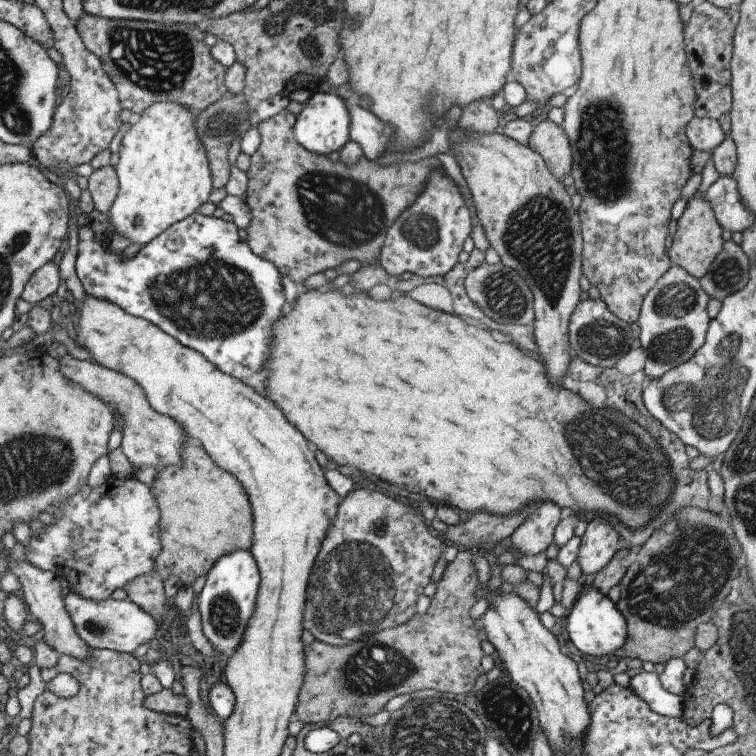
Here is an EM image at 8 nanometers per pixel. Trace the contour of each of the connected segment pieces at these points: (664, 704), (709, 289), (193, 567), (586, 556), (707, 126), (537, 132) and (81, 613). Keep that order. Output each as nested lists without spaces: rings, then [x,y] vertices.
[[[648,666],[643,670],[631,674],[629,687],[635,690],[653,711],[672,717],[684,715],[684,697],[672,694],[661,685],[659,673]]]
[[[732,239],[726,241],[708,272],[699,280],[702,290],[710,298],[723,301],[748,284],[749,265],[749,258],[742,251],[742,247]]]
[[[186,443],[181,452],[181,465],[163,466],[159,477],[150,484],[161,514],[159,539],[162,545],[152,574],[163,581],[168,576],[176,576],[185,587],[206,575],[221,556],[251,548],[253,514],[248,493],[240,481],[220,468],[204,447]]]
[[[596,515],[589,519],[586,530],[581,536],[577,559],[582,566],[582,573],[597,573],[617,553],[620,535],[614,529],[613,520],[606,517]]]
[[[694,117],[685,128],[689,145],[694,150],[714,150],[726,137],[716,119]]]
[[[547,116],[535,122],[528,143],[546,163],[548,170],[560,181],[570,172],[572,151],[566,131],[562,125],[552,122]]]
[[[70,591],[65,597],[65,609],[74,626],[91,649],[110,649],[119,653],[134,652],[138,646],[149,640],[155,642],[157,621],[129,600],[115,600],[108,597],[101,601],[81,598],[81,594]]]

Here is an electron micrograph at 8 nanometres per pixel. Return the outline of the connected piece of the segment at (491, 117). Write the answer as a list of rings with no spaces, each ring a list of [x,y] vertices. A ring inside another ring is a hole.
[[[480,99],[467,104],[455,127],[465,131],[493,133],[499,130],[500,114],[492,107],[491,100]]]

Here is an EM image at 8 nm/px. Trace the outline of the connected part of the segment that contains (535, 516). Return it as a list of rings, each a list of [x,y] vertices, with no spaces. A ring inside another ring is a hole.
[[[542,501],[524,518],[524,522],[511,534],[512,550],[536,555],[546,550],[553,542],[553,534],[561,519],[563,510],[558,504]]]

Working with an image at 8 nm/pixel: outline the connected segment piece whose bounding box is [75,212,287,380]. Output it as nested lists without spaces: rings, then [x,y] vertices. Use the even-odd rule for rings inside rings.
[[[193,212],[186,218],[179,220],[169,226],[162,234],[153,238],[148,244],[145,244],[139,252],[132,258],[125,258],[122,253],[111,251],[107,245],[107,234],[104,239],[96,238],[92,227],[88,223],[79,227],[79,241],[77,257],[75,262],[75,270],[80,282],[83,286],[84,294],[92,295],[99,299],[108,299],[110,302],[121,306],[126,312],[129,312],[133,317],[140,317],[152,322],[161,328],[166,334],[172,335],[180,344],[186,345],[201,352],[218,370],[224,371],[226,374],[231,374],[237,379],[248,378],[258,371],[263,369],[264,361],[270,354],[269,338],[271,330],[277,318],[282,315],[286,306],[286,296],[281,284],[281,274],[272,262],[255,255],[248,246],[247,241],[240,238],[238,235],[239,228],[234,222],[226,222],[222,218],[217,218],[207,215],[202,215],[200,212]]]

